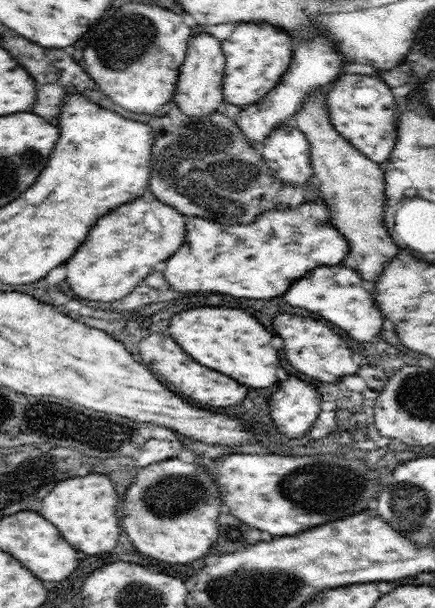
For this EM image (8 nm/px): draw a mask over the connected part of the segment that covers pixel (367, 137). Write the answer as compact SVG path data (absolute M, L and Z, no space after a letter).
M345 72L325 96L330 123L336 131L369 160L387 164L397 142L397 130L393 124L395 100L391 88L377 76Z

